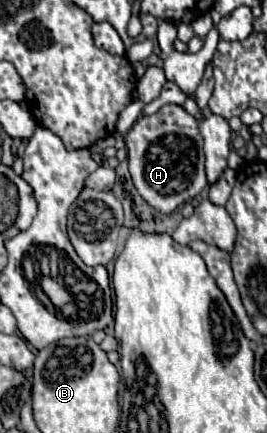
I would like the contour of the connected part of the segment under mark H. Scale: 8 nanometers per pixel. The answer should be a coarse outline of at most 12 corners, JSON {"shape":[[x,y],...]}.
{"shape":[[167,104],[125,136],[137,192],[169,214],[205,186],[199,122]]}

